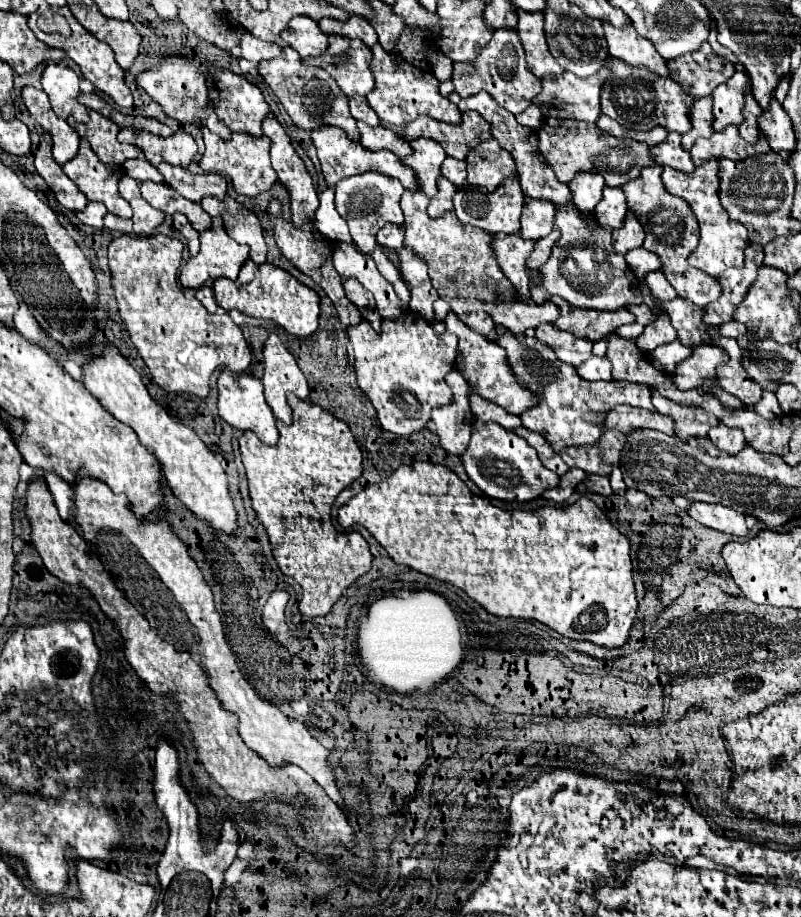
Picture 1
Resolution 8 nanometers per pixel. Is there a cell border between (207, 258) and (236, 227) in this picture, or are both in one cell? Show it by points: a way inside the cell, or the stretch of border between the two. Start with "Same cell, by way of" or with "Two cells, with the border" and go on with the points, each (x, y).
Two cells, with the border (212, 217), (221, 217), (227, 234), (237, 244), (248, 246), (248, 249), (250, 249), (249, 258)

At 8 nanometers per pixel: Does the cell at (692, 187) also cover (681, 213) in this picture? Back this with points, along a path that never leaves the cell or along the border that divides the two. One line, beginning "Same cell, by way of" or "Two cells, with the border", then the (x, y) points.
Two cells, with the border (663, 167), (662, 181), (667, 192), (686, 200), (697, 217), (700, 230), (699, 243), (688, 257), (688, 263), (694, 267)

